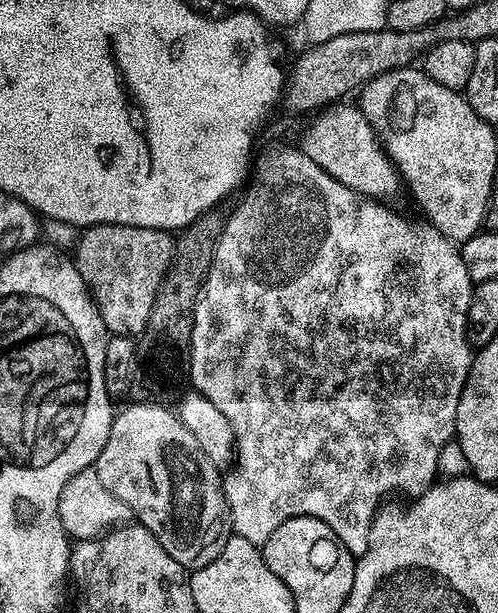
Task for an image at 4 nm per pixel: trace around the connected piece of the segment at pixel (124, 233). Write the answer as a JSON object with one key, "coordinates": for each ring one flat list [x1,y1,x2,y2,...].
{"coordinates":[[99,223,83,228,74,244,74,262,96,303,109,336,139,337,148,329,160,286,176,254,173,236,166,231,134,225]]}

